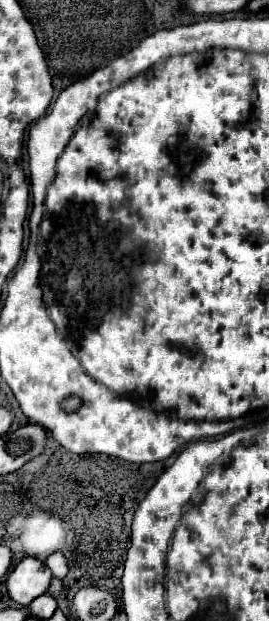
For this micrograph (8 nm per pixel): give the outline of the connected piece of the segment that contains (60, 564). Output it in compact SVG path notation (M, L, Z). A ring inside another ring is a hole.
M56 552L56 554L48 556L44 564L50 568L50 572L52 572L52 576L54 576L54 578L64 578L64 576L68 574L68 564L66 564L66 558L64 558L60 552Z

